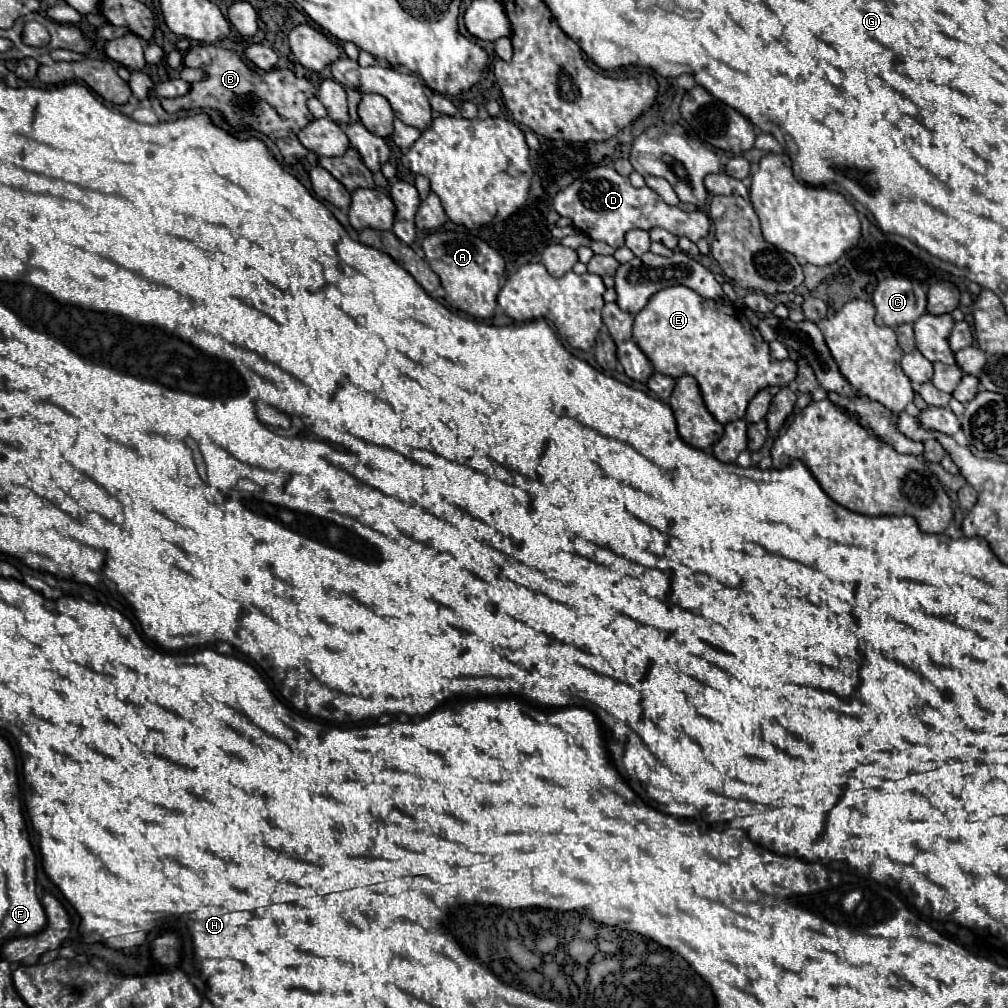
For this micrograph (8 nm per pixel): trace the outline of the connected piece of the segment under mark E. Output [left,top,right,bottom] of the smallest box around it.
[633,285,797,425]

